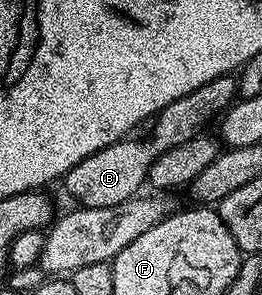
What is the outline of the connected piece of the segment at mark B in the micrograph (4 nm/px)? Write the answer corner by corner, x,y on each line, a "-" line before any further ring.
227,75
212,79
212,83
204,83
204,87
196,87
176,103
168,103
168,107
161,109
156,115
158,126
151,137
142,137
137,141
137,136
130,135
121,141
112,143
76,163
65,175
66,189
75,197
79,206
87,209
96,207
116,207
124,203
129,197
139,196
141,185
147,184
152,163
179,143
188,143
188,139
199,136
202,129
214,116
225,114
230,108
238,90
238,82
233,76

